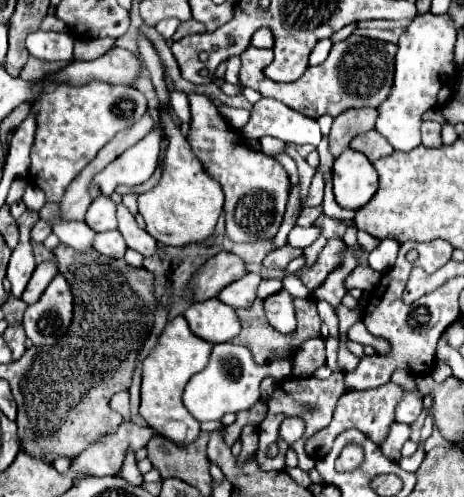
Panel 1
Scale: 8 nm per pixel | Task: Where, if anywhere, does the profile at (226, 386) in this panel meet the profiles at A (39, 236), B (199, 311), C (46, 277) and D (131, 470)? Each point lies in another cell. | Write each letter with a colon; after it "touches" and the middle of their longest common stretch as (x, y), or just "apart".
A: apart
B: touches (222, 342)
C: apart
D: apart

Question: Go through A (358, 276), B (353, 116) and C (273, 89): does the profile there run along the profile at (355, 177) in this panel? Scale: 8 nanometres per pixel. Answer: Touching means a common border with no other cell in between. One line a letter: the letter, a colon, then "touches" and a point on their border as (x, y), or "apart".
A: apart
B: touches (341, 152)
C: apart

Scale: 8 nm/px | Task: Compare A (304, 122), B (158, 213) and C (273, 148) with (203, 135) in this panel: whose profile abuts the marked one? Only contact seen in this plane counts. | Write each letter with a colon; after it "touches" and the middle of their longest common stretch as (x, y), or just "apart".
A: touches (242, 135)
B: touches (207, 172)
C: touches (266, 154)

